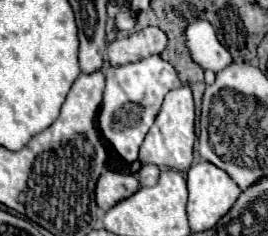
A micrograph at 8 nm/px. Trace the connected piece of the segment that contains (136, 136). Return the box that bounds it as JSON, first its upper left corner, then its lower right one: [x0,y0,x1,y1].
[98,55,180,163]

